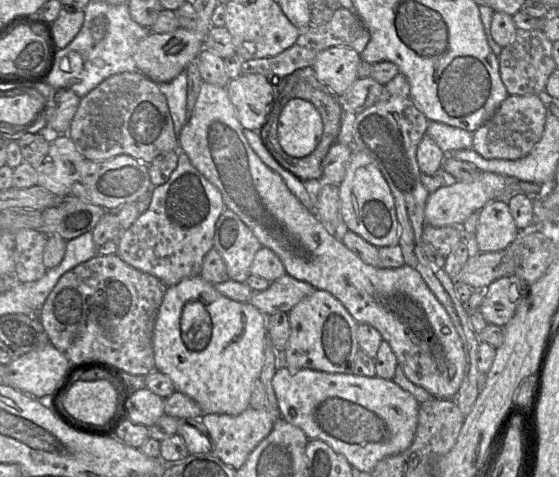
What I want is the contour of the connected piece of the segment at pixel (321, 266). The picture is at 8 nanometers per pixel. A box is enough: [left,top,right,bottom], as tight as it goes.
[178,82,465,399]

